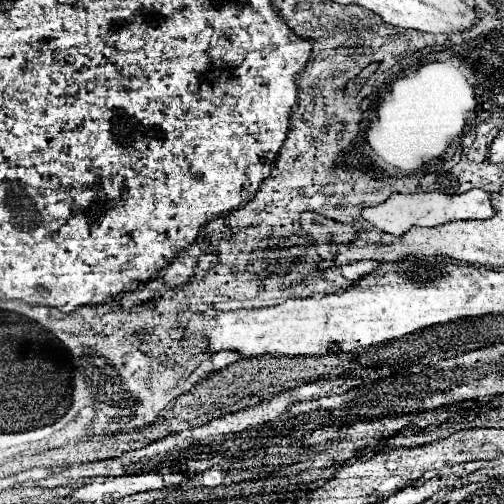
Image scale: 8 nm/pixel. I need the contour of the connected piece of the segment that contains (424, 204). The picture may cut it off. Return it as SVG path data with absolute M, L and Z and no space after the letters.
M472 189L462 195L444 195L438 191L432 193L392 193L384 203L376 207L364 207L362 209L362 219L368 221L372 227L392 233L392 235L402 235L410 227L420 225L420 227L436 227L442 223L450 221L460 221L460 219L488 219L494 215L494 209L490 205L490 193Z

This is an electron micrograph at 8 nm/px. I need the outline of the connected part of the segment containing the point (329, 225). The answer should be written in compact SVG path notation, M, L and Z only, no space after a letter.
M304 211L300 215L300 225L318 243L350 243L356 239L354 227L336 223L314 211Z

